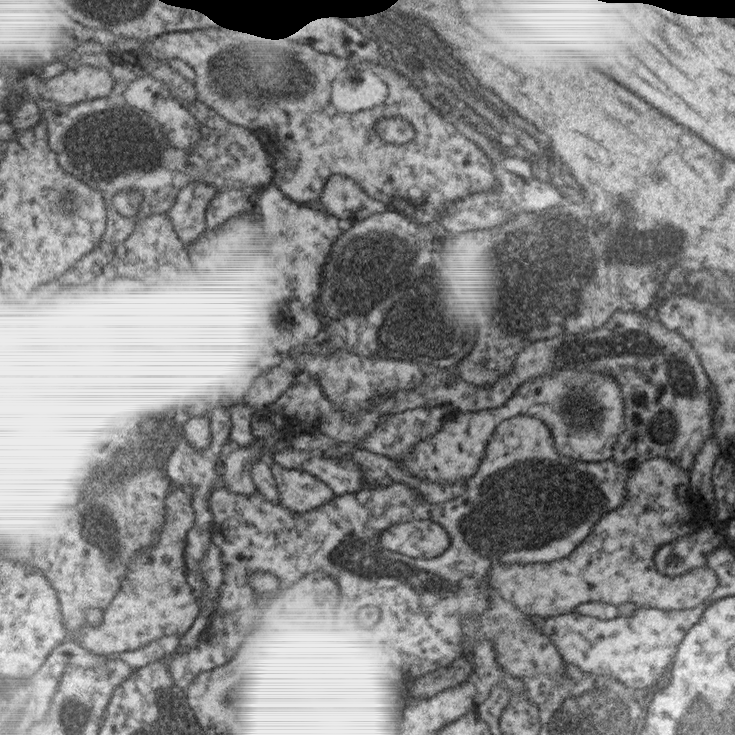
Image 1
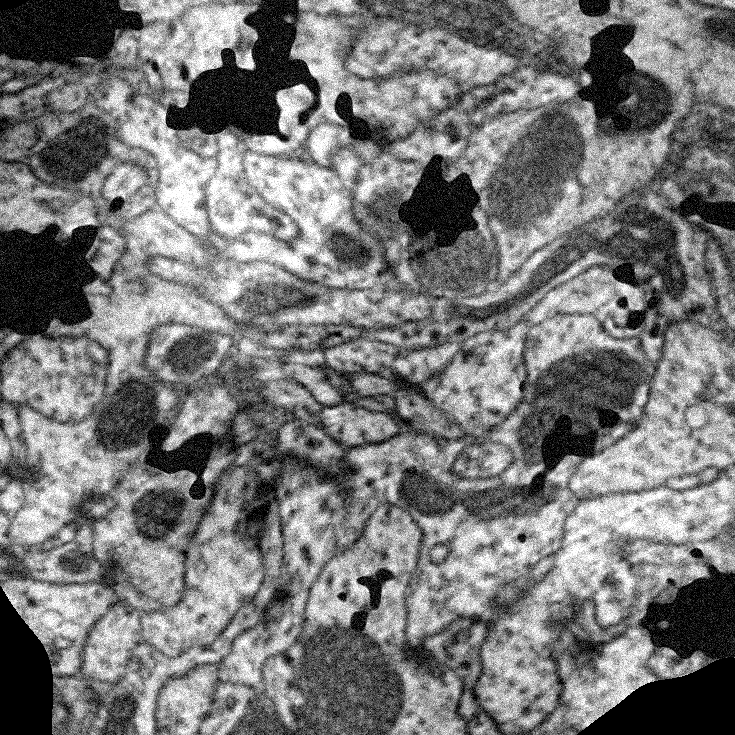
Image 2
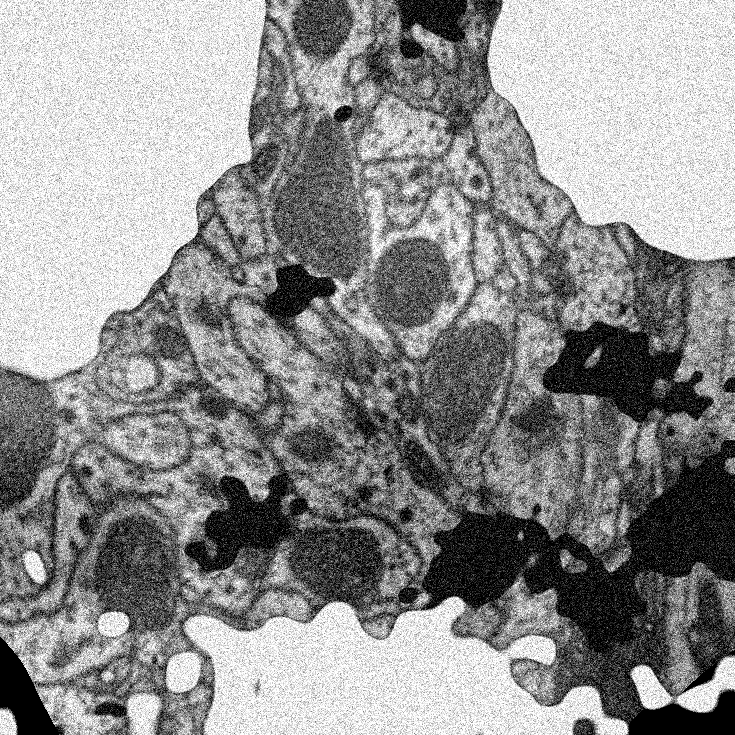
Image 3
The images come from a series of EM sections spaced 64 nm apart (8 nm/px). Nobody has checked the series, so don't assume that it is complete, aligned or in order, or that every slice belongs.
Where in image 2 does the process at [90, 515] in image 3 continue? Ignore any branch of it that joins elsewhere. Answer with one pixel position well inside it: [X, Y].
[458, 644]

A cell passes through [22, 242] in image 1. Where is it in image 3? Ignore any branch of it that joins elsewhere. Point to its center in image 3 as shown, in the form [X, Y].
[329, 26]

